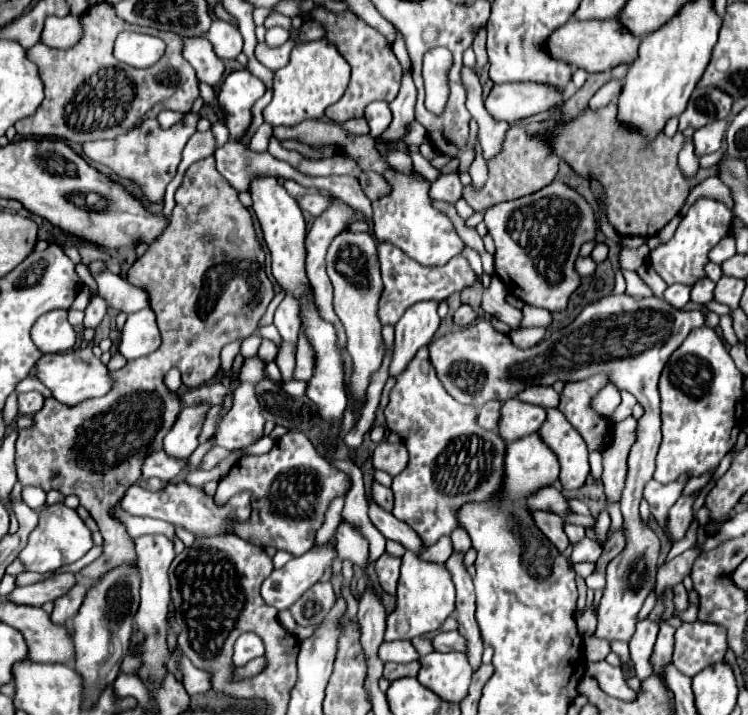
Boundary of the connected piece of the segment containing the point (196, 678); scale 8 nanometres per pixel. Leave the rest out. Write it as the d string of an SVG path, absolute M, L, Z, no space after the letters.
M181 657L179 661L179 671L183 673L183 685L187 689L189 695L197 695L197 693L207 693L211 689L209 685L209 675L197 667L193 667L193 663L187 657Z

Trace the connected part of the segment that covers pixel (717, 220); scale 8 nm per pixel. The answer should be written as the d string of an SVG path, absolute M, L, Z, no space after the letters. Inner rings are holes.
M699 199L689 211L687 215L681 219L675 235L661 247L657 247L655 251L651 251L649 263L651 267L659 273L659 277L667 283L667 285L675 285L675 283L683 283L683 285L691 285L697 279L705 277L703 265L709 261L707 253L711 247L717 245L717 241L725 235L729 235L731 229L731 211L713 199Z

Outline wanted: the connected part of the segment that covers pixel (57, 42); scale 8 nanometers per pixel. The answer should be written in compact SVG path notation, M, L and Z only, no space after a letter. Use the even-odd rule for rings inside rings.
M67 15L63 19L59 17L47 17L45 29L41 33L41 43L47 43L47 47L55 49L67 49L73 47L81 37L81 23L79 17Z

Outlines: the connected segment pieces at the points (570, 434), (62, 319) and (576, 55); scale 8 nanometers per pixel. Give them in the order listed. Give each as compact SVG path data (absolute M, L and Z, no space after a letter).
M547 409L547 419L537 433L559 459L559 481L563 489L579 489L589 475L587 445L583 443L583 437L567 423L559 409Z
M53 309L37 319L31 329L31 339L43 353L67 351L75 345L75 329L67 321L65 309Z
M571 19L563 27L559 27L555 31L555 35L551 35L547 39L547 47L549 47L551 55L557 55L557 59L563 59L569 65L577 65L577 67L585 69L587 73L601 73L601 71L609 71L609 69L617 67L619 63L631 65L637 59L641 39L643 37L631 35L631 31L627 31L627 27L623 27L623 25L619 25L617 19L609 19L609 21Z

